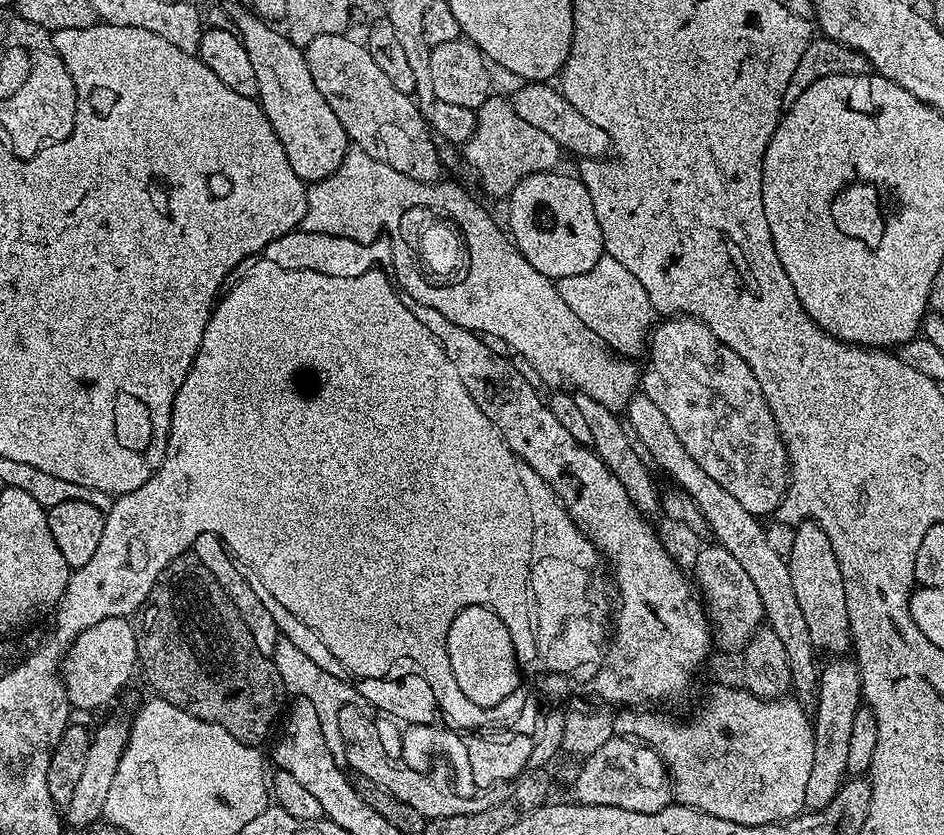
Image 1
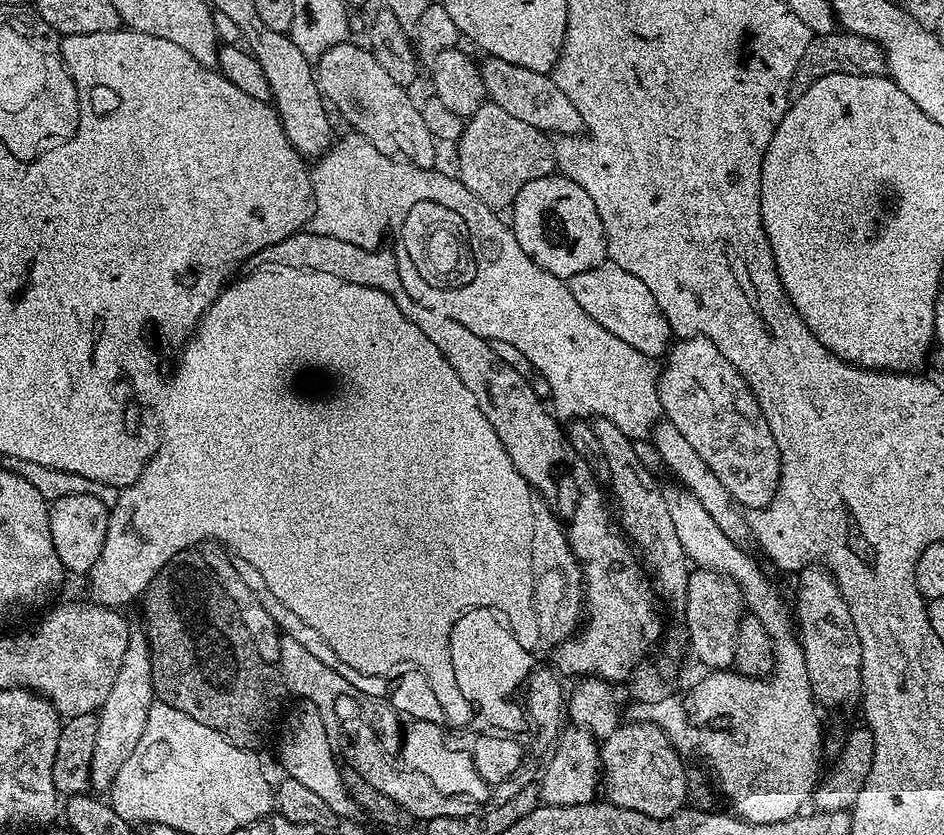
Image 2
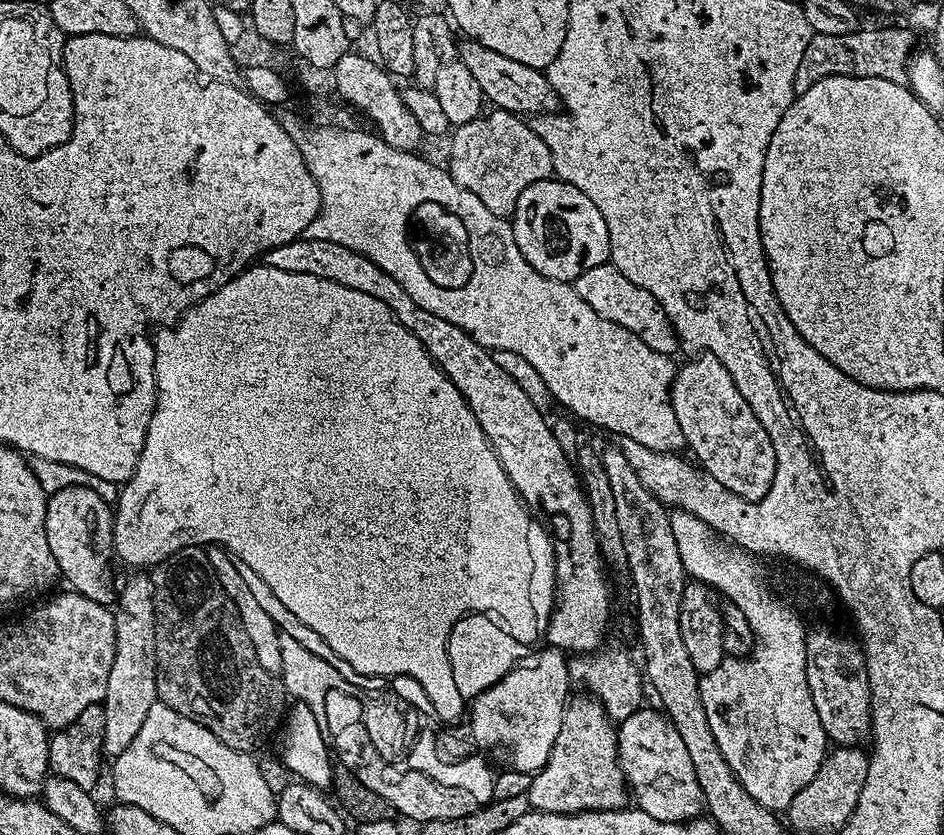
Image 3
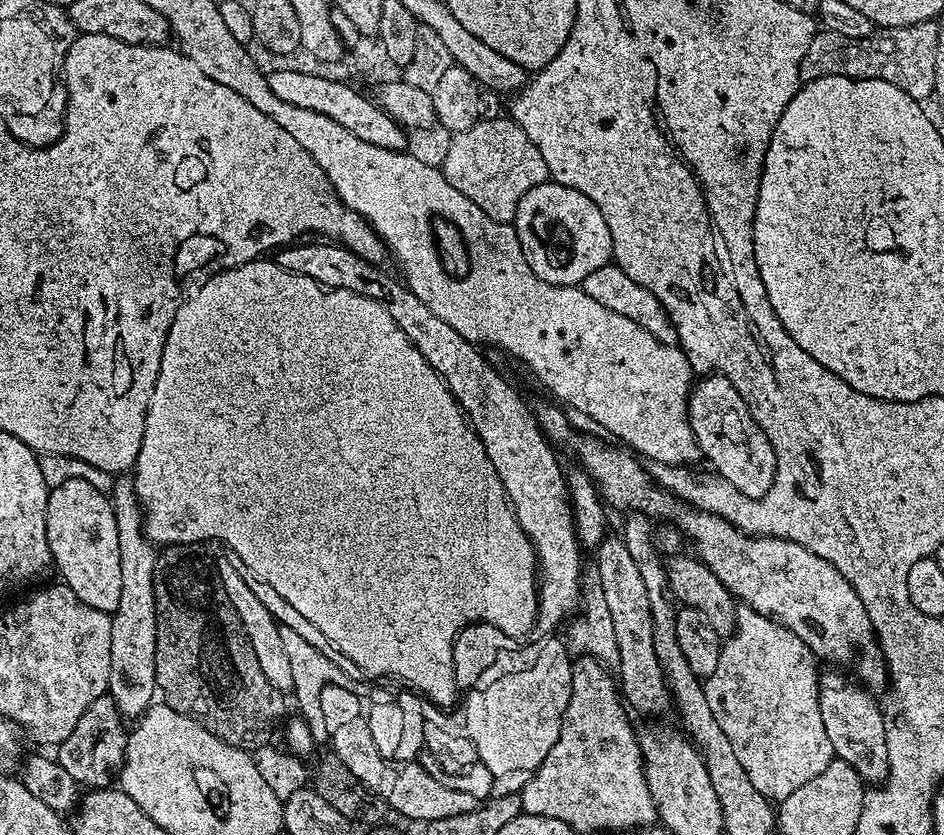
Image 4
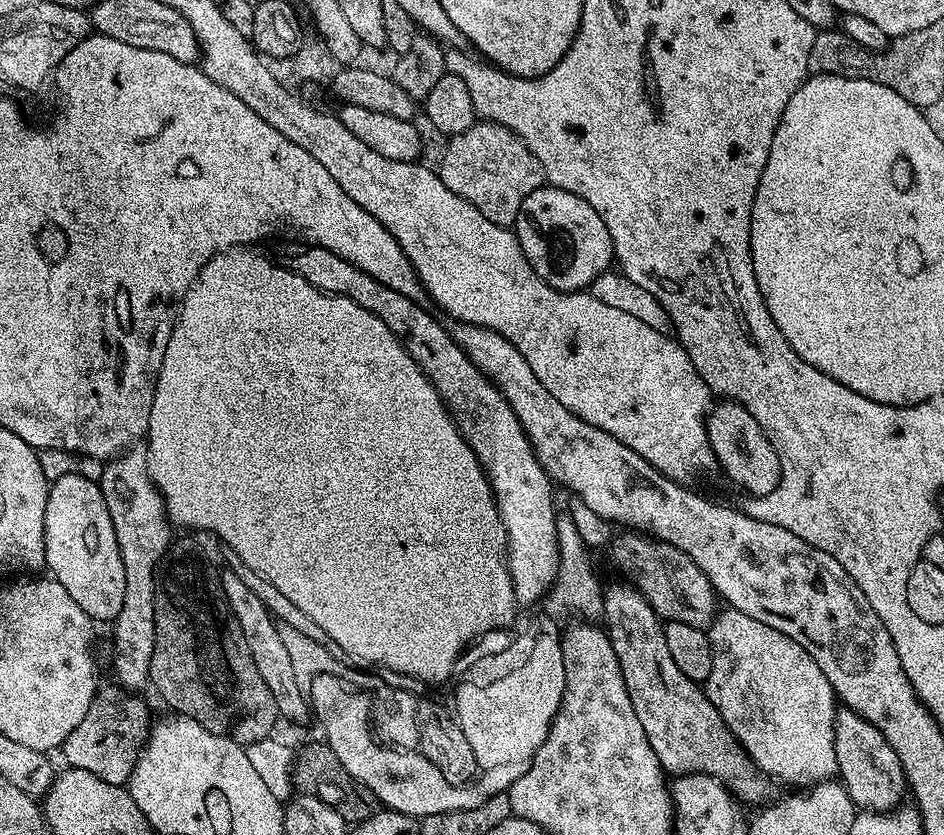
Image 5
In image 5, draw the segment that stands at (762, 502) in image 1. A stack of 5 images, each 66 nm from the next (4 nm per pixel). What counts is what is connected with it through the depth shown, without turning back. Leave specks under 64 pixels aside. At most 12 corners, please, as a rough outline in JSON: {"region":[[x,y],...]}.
{"region":[[750,410],[709,411],[710,446],[749,497],[780,481],[778,454]]}

